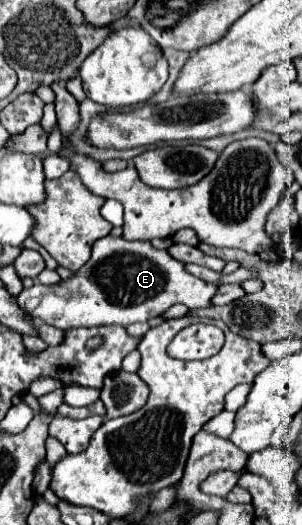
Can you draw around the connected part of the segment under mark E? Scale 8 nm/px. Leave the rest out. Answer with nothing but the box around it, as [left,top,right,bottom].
[18,234,216,330]

